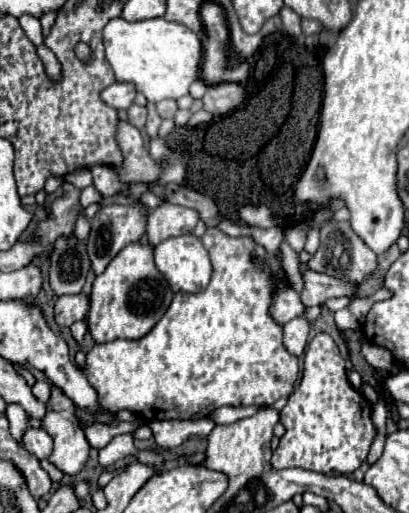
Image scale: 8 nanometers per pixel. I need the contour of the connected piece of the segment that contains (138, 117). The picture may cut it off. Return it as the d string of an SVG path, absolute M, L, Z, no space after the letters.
M133 104L127 112L129 112L129 122L131 122L133 126L137 126L139 130L143 130L143 128L145 128L145 120L147 120L147 108Z

